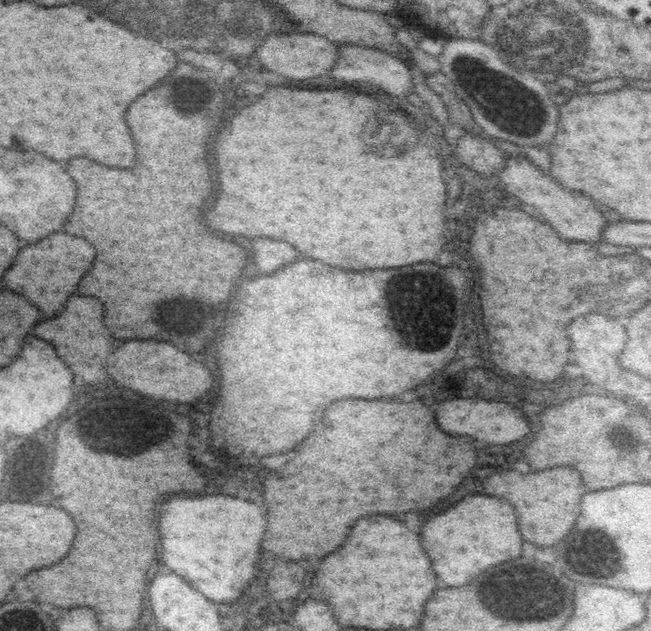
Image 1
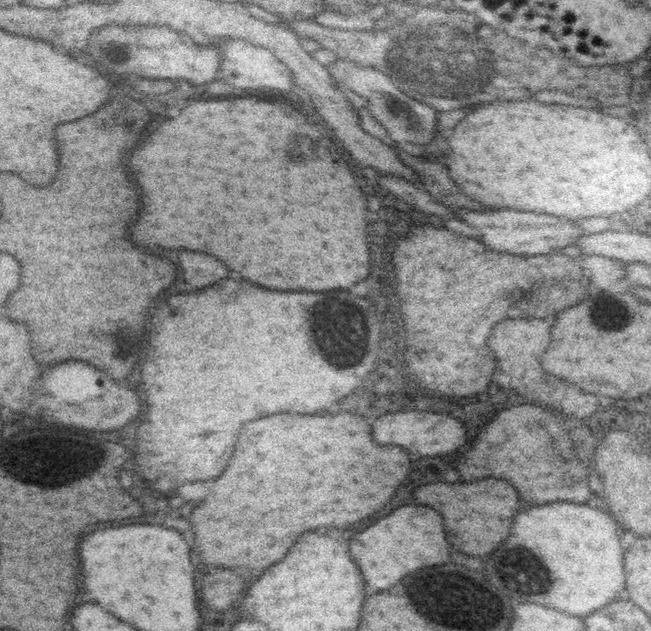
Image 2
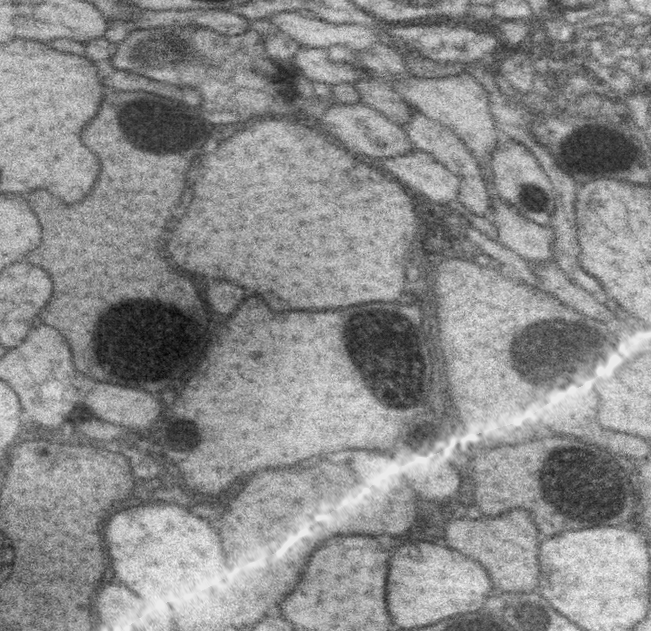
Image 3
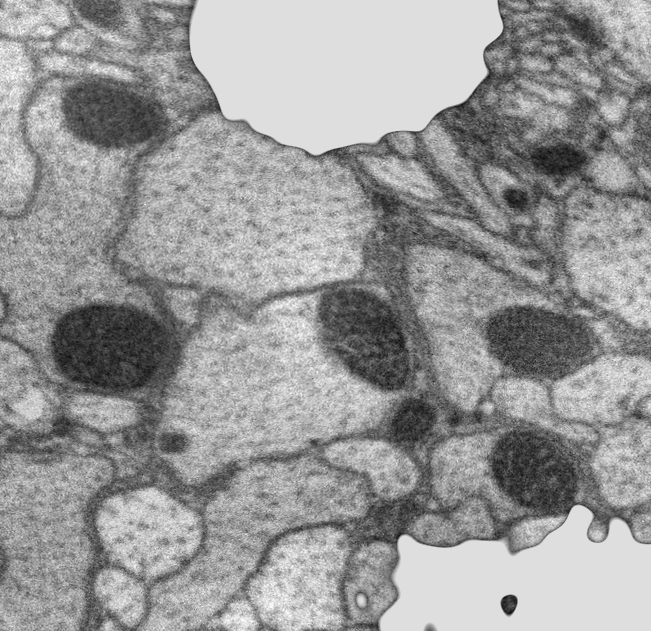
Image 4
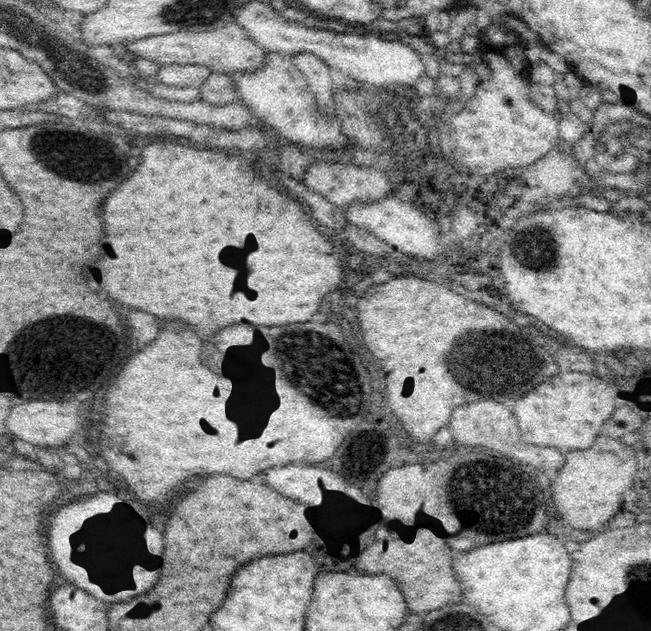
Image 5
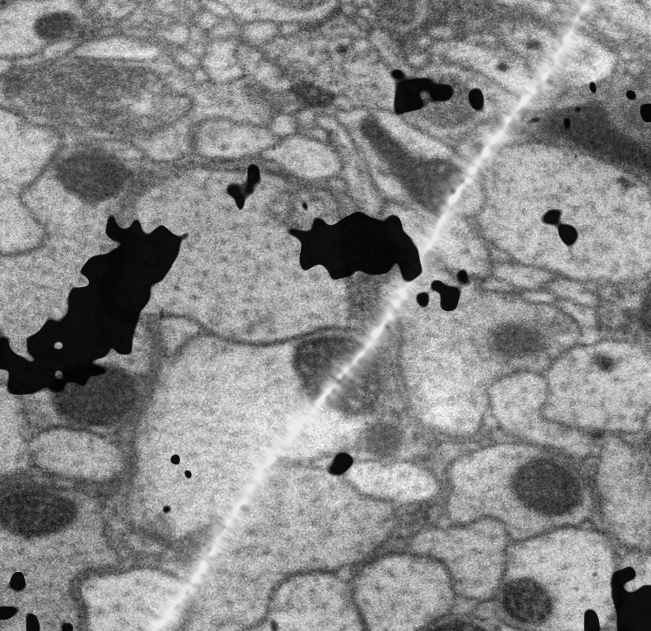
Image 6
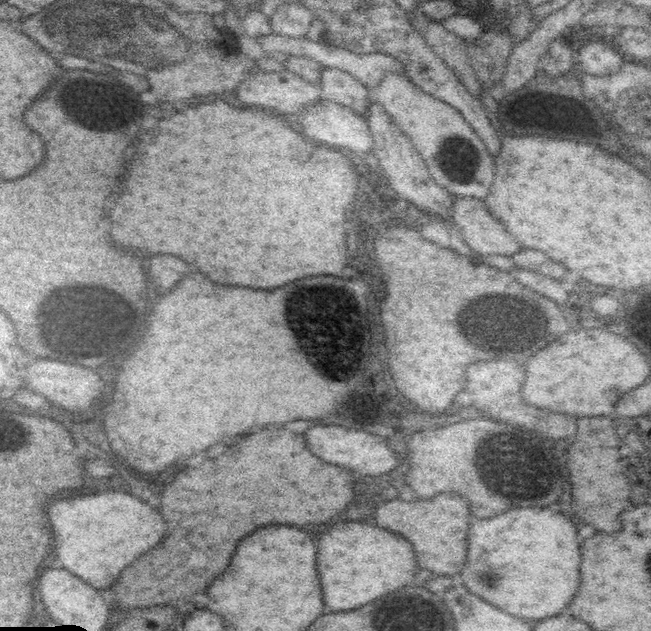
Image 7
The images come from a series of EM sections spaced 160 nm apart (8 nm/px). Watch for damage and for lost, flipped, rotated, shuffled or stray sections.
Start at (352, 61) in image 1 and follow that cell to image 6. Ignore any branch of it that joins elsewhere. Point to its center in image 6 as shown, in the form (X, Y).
(304, 159)

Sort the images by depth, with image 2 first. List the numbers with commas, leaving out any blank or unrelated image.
2, 1, 6, 7, 3, 4, 5

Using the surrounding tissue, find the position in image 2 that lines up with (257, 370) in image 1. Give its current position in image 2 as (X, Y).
(179, 392)

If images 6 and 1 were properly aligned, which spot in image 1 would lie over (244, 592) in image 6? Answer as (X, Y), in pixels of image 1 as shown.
(309, 526)

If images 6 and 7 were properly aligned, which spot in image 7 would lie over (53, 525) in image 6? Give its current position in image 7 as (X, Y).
(34, 452)

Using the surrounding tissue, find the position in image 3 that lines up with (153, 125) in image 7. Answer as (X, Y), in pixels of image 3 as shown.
(218, 151)

